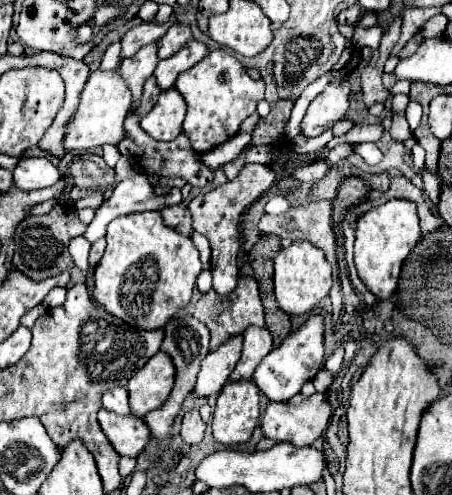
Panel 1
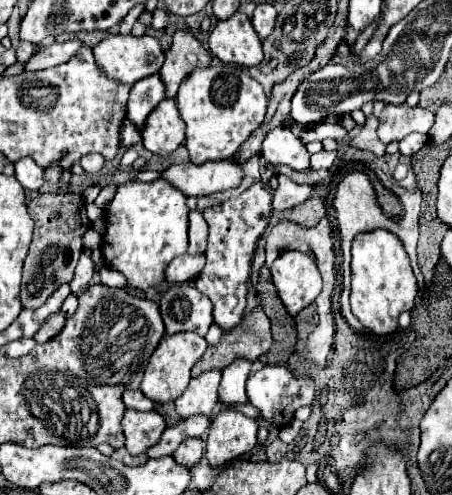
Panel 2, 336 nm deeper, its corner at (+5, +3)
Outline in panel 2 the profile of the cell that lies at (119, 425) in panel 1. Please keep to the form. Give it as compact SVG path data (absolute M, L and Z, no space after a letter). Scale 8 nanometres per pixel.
M125 411L123 433L125 449L131 455L145 453L153 443L157 443L165 431L165 419L157 411Z

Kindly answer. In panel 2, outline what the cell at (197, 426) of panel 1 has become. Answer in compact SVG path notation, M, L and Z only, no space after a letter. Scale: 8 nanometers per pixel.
M199 437L187 439L185 443L179 445L179 449L173 453L173 459L179 465L185 465L187 469L191 469L195 463L199 463L203 457L203 441Z

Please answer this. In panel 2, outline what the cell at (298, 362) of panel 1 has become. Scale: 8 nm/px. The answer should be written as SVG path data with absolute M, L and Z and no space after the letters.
M267 365L247 379L247 397L265 421L269 421L273 427L283 427L293 419L295 409L313 403L315 385L311 379L297 379L285 365Z

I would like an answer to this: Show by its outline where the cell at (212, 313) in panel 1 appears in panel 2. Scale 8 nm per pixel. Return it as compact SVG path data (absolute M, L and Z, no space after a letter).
M257 307L245 315L235 329L223 333L217 347L209 347L205 351L203 359L193 367L193 377L211 369L225 369L235 359L255 363L263 353L269 351L271 343L271 323L263 309Z

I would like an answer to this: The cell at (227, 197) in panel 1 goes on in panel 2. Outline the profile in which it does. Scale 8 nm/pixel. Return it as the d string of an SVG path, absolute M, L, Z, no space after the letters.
M255 183L239 197L229 199L221 205L209 207L203 211L205 221L209 223L209 243L207 243L207 265L195 281L195 287L205 293L213 303L213 321L223 331L239 325L247 305L247 279L251 273L251 261L259 237L263 235L271 215L271 193Z

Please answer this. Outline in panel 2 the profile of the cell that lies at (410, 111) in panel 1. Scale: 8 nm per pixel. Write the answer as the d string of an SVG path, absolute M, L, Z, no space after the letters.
M409 135L399 141L399 153L401 155L413 155L427 143L427 135Z

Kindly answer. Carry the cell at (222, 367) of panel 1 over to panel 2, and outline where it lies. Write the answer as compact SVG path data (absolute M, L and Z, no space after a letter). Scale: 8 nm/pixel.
M207 371L201 377L193 377L185 393L175 401L177 413L181 419L187 419L191 415L211 415L213 407L217 405L217 389L219 389L221 373L219 371Z

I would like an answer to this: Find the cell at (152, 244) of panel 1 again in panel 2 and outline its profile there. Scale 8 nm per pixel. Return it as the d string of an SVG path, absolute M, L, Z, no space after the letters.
M165 179L151 183L127 181L119 185L115 199L107 207L107 231L101 243L105 263L121 271L127 277L129 287L141 291L155 287L163 281L169 261L187 251L187 217L187 195Z

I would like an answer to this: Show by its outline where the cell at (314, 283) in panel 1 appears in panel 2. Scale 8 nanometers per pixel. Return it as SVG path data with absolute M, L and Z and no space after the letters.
M283 251L271 265L279 299L291 315L311 305L321 293L321 275L311 253Z

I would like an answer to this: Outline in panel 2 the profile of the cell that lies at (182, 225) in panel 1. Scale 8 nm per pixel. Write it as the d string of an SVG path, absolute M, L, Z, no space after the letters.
M199 211L189 213L189 255L203 253L207 245L207 221Z

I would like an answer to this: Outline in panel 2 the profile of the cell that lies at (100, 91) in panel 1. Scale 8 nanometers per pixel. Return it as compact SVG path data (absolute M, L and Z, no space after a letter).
M107 35L101 43L97 43L93 47L93 53L95 53L97 63L107 73L107 77L113 77L113 79L117 79L121 83L129 83L129 85L133 85L135 81L139 81L143 77L157 73L165 61L165 51L161 47L161 41L155 35L141 35L141 37Z

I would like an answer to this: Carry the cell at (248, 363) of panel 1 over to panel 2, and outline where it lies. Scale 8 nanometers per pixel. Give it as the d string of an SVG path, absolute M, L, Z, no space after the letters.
M233 361L233 365L223 369L223 379L219 385L219 401L227 407L247 403L245 381L251 375L253 365L249 361Z

